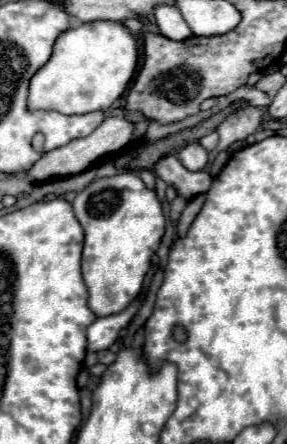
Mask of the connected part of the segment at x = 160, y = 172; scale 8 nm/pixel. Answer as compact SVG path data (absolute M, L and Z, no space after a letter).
M177 154L165 156L155 164L155 174L169 186L173 186L177 190L177 196L191 200L193 196L197 196L199 192L207 192L211 188L213 178L209 176L209 172L189 172L181 160L177 158Z

